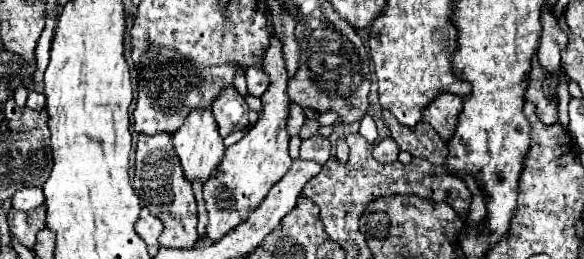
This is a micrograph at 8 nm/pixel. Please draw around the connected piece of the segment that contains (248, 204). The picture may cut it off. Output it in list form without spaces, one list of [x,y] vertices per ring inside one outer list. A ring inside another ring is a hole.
[[[268,18],[268,32],[270,32],[270,46],[264,52],[262,58],[262,70],[270,78],[268,90],[262,94],[262,110],[256,120],[256,124],[250,126],[250,130],[244,134],[242,140],[228,146],[224,152],[224,158],[220,166],[216,168],[216,174],[204,184],[204,200],[208,210],[208,226],[206,234],[214,242],[220,240],[224,234],[228,234],[232,228],[236,228],[246,214],[250,214],[268,194],[268,190],[290,170],[292,158],[288,154],[288,110],[290,110],[290,98],[286,92],[288,86],[288,70],[284,70],[284,54],[280,46],[280,40],[276,38],[276,32],[272,30],[272,18]]]

